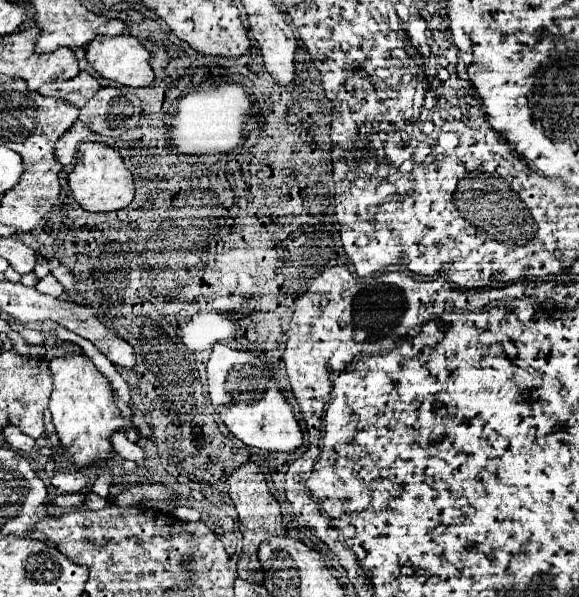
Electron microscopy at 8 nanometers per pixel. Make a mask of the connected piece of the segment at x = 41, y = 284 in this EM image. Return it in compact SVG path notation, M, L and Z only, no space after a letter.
M48 275L48 277L42 279L42 281L38 281L38 283L36 283L36 289L38 289L40 293L48 293L48 295L54 295L54 297L60 297L60 295L64 293L62 285L60 285L52 275Z

